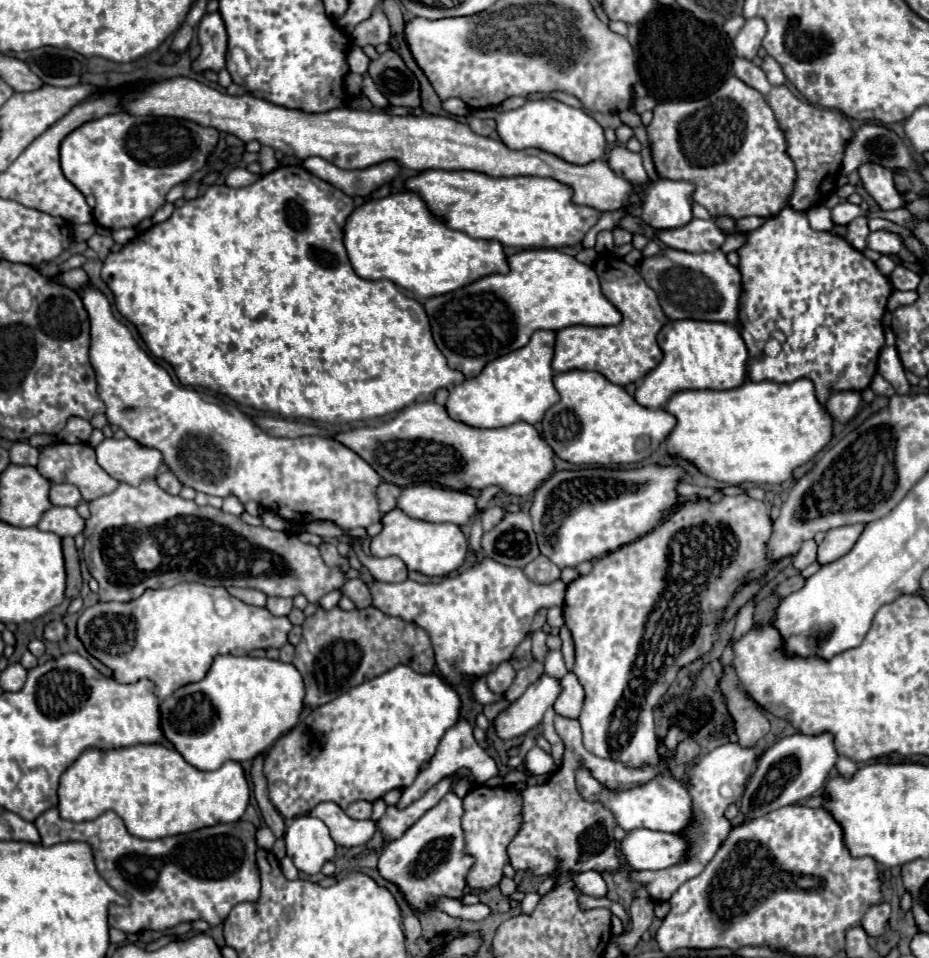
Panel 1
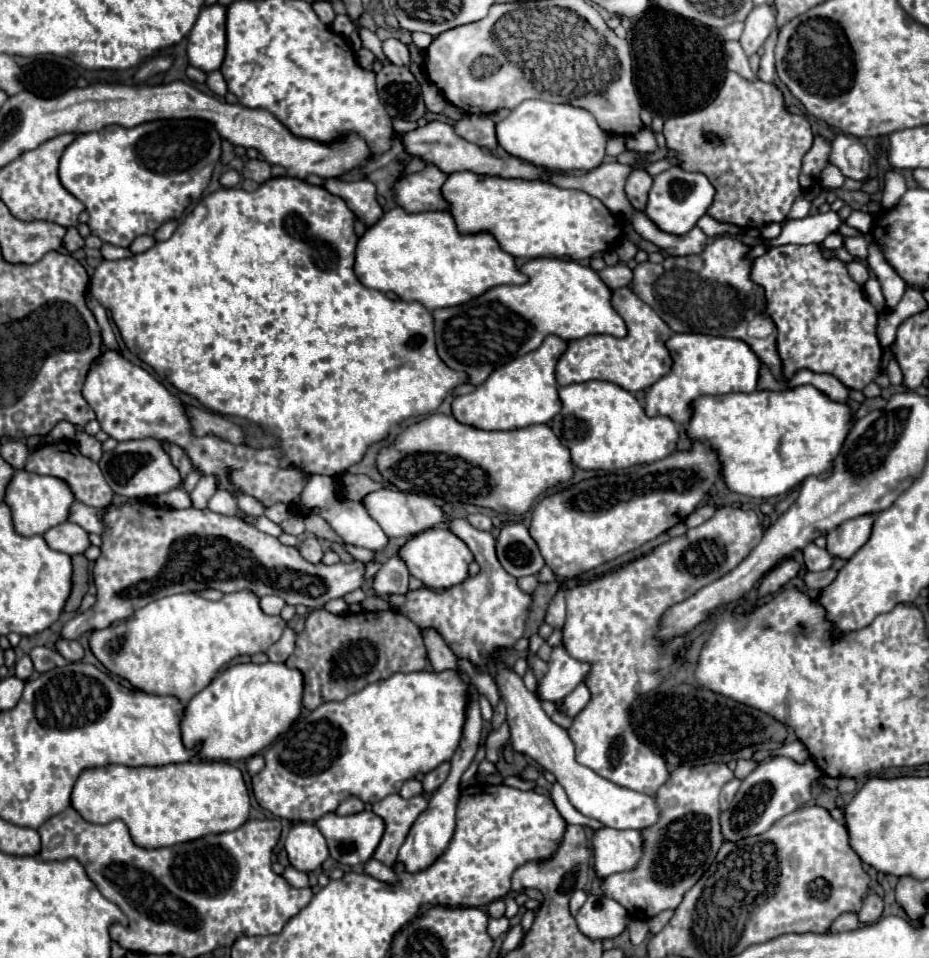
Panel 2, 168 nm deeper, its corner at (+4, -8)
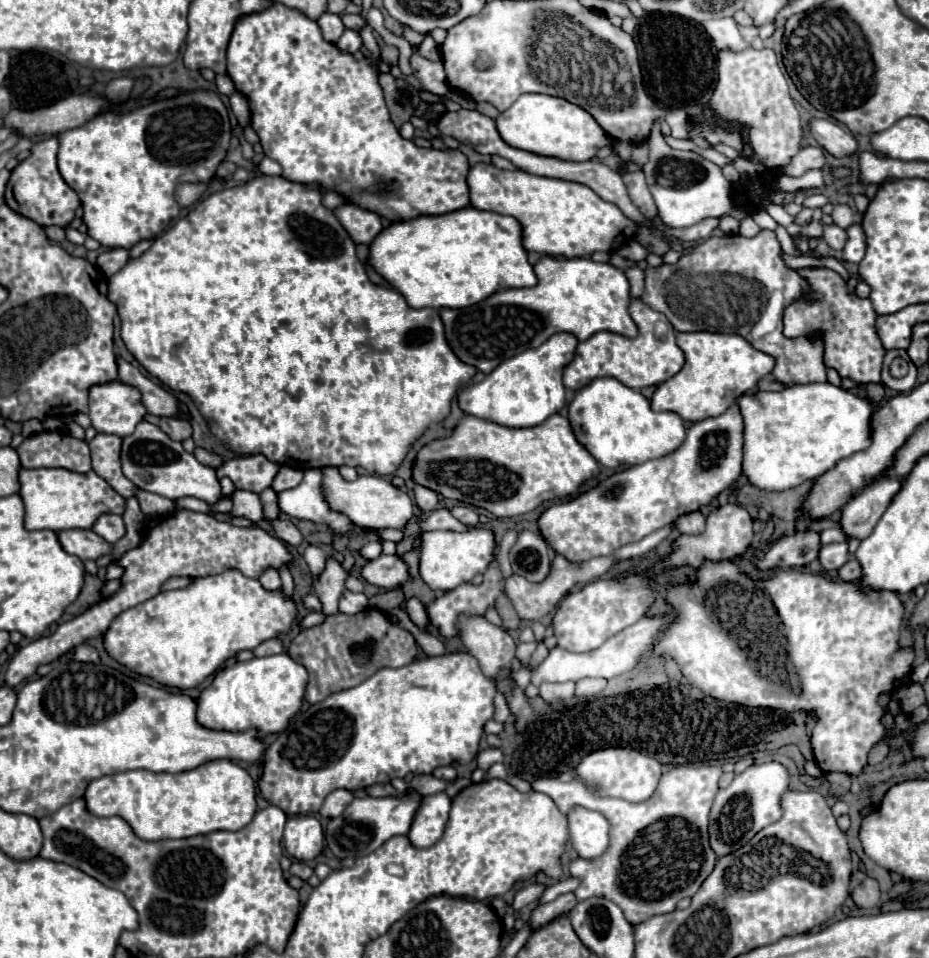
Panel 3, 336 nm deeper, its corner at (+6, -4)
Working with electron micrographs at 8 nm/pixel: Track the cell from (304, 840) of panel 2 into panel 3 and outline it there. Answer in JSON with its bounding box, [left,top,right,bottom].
[284,817,324,861]

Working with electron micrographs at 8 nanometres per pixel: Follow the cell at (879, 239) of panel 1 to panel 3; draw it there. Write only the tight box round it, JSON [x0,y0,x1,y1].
[822,225,848,251]

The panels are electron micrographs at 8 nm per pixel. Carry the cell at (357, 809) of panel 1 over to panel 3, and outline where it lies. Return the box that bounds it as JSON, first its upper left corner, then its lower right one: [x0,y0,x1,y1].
[320,789,354,817]

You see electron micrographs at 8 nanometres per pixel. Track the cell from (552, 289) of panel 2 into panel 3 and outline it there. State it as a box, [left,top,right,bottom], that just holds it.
[440,257,638,373]

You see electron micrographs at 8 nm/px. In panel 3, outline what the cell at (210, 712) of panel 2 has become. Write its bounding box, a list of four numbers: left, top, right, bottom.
[196,653,308,737]

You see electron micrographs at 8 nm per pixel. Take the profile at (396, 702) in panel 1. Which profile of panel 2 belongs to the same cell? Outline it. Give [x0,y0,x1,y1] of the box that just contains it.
[252,671,470,821]

